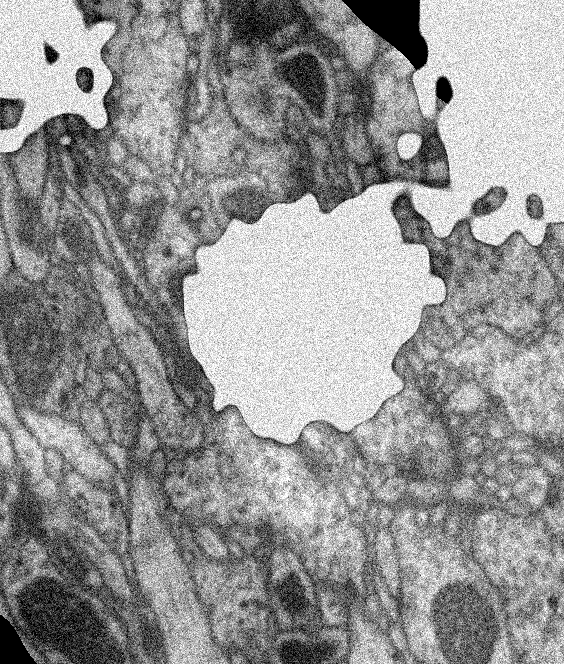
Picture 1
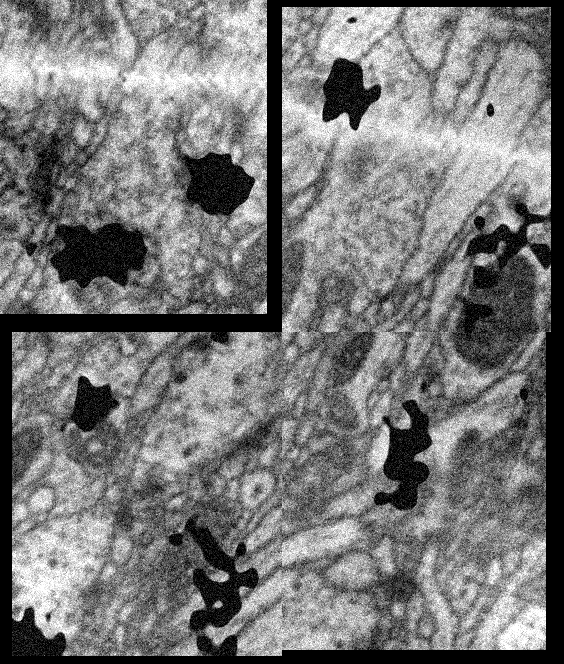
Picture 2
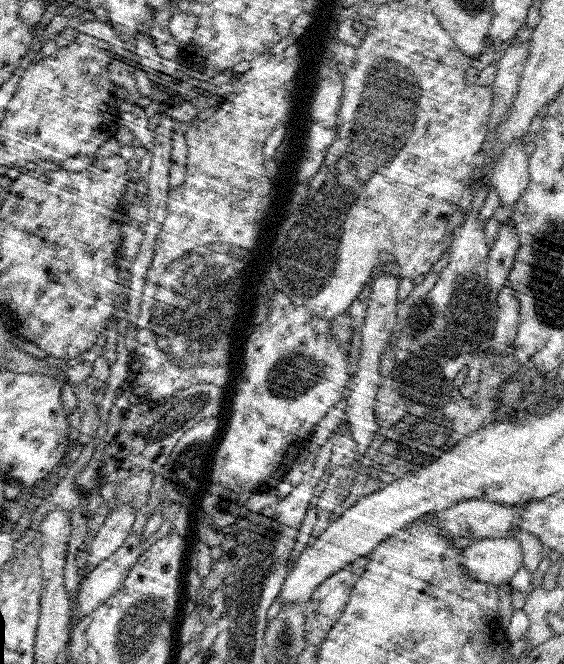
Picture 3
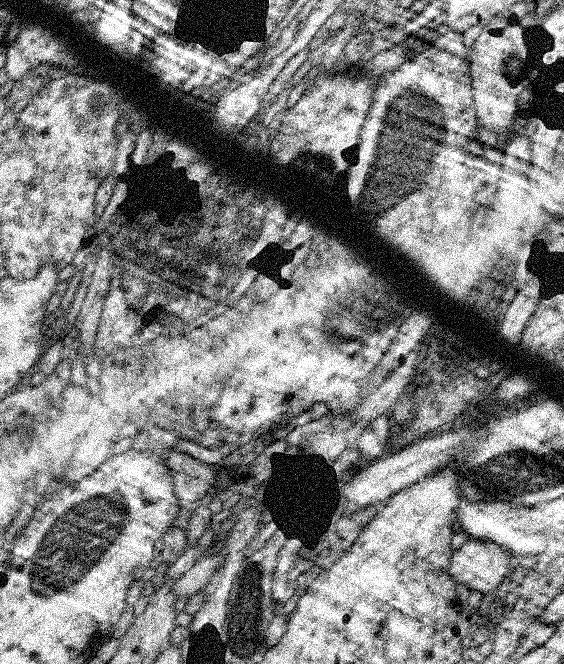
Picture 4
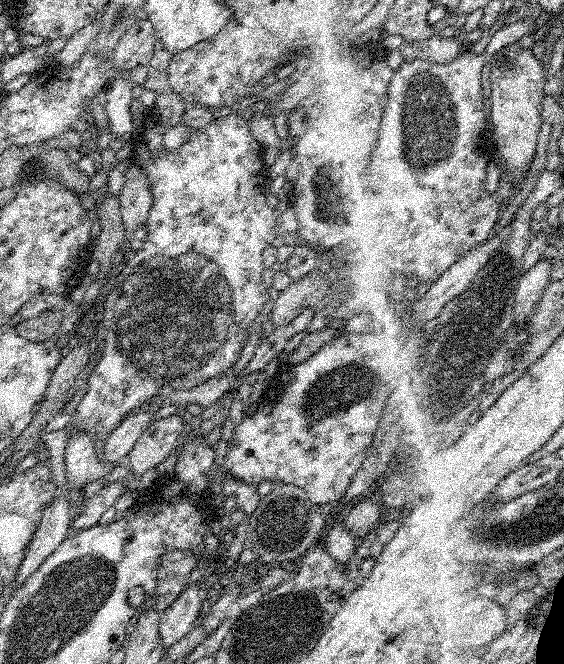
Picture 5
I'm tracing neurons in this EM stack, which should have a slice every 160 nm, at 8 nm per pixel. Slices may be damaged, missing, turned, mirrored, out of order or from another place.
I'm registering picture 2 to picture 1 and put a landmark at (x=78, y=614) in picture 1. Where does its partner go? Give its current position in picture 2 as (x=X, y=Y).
(x=484, y=327)

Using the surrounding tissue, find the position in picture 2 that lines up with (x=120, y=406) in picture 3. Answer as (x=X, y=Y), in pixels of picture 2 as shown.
(x=37, y=368)

